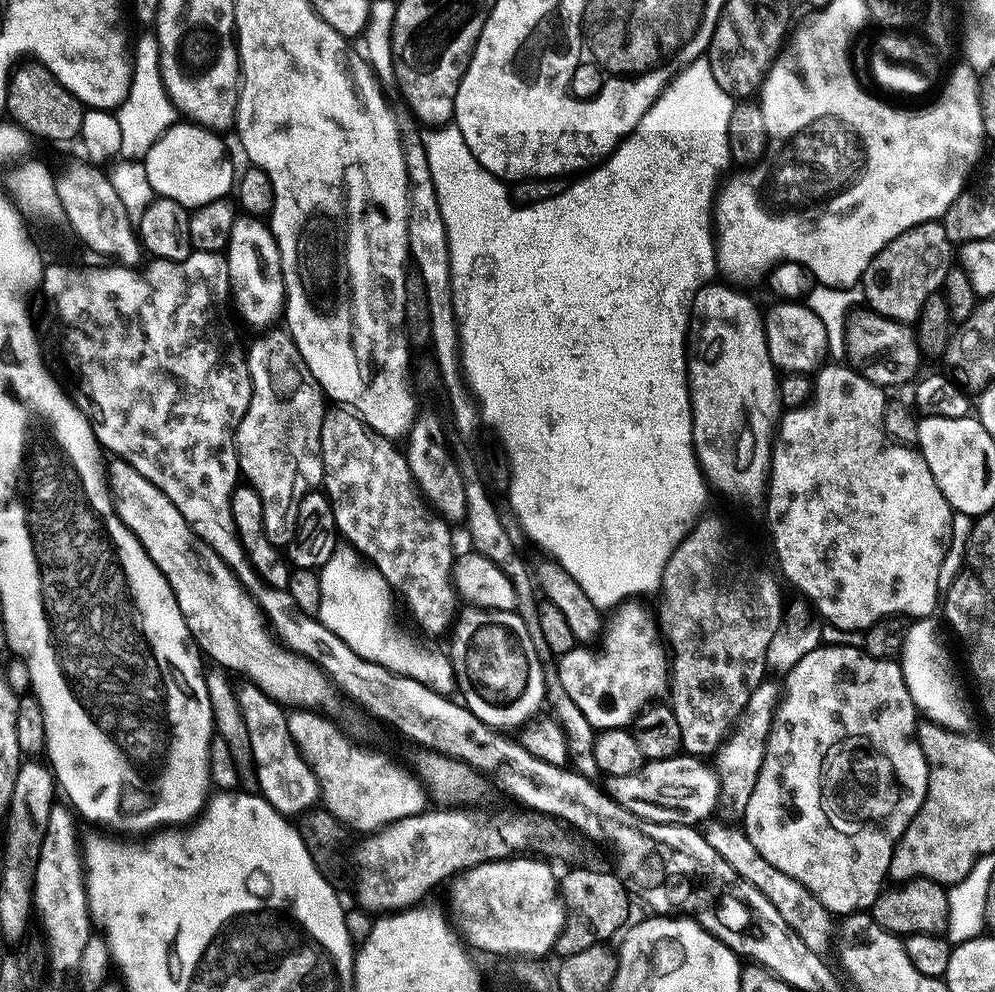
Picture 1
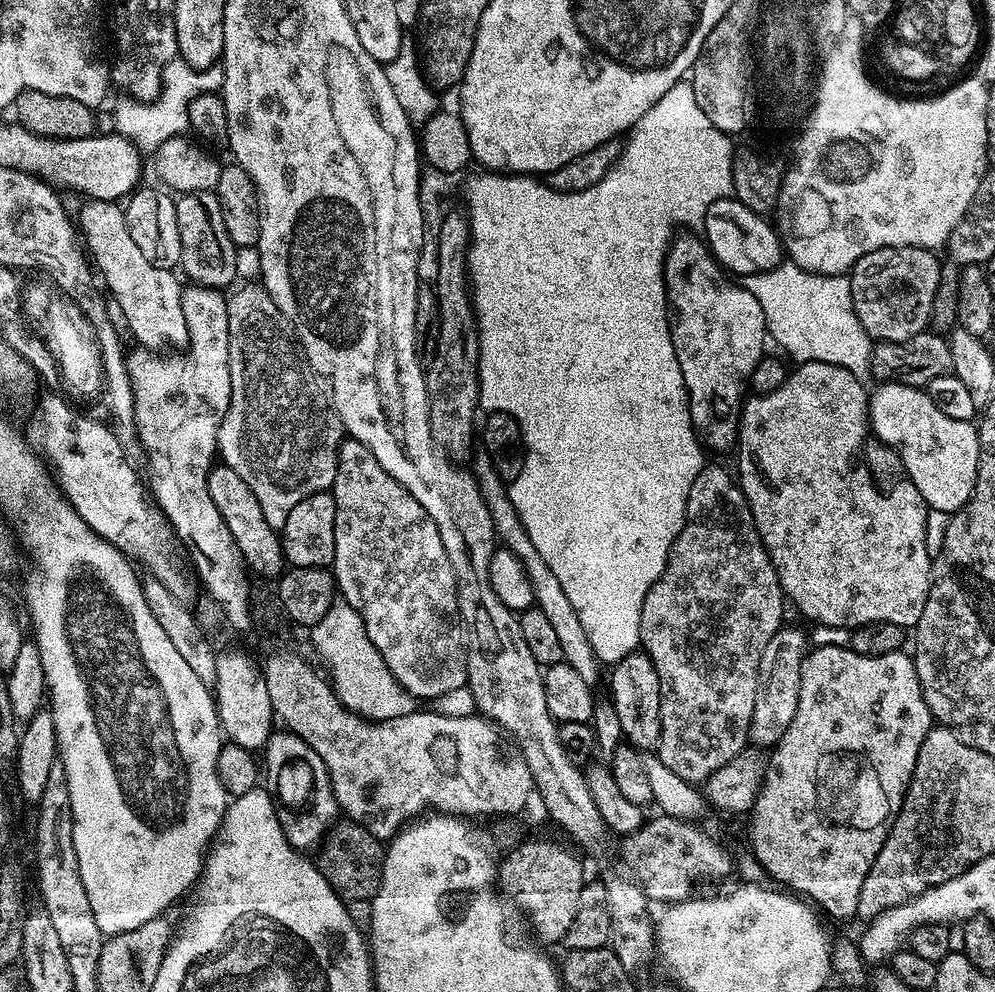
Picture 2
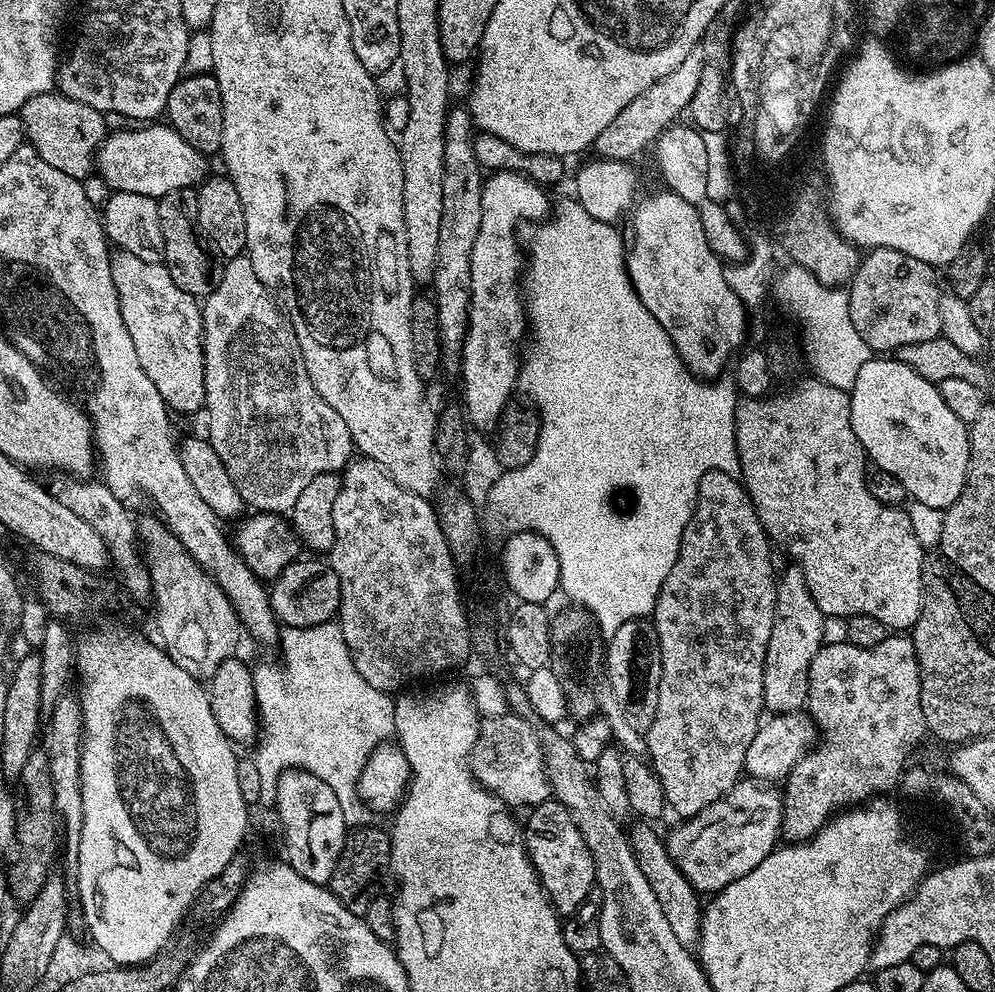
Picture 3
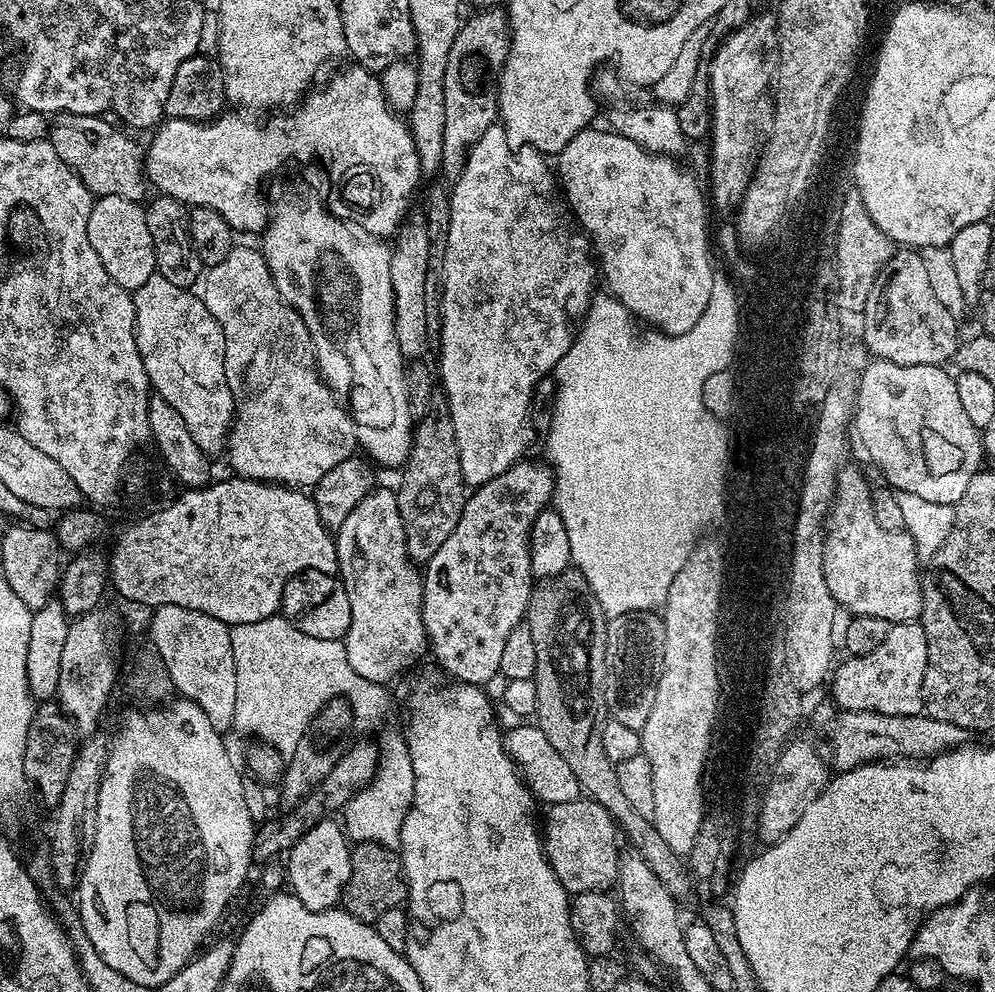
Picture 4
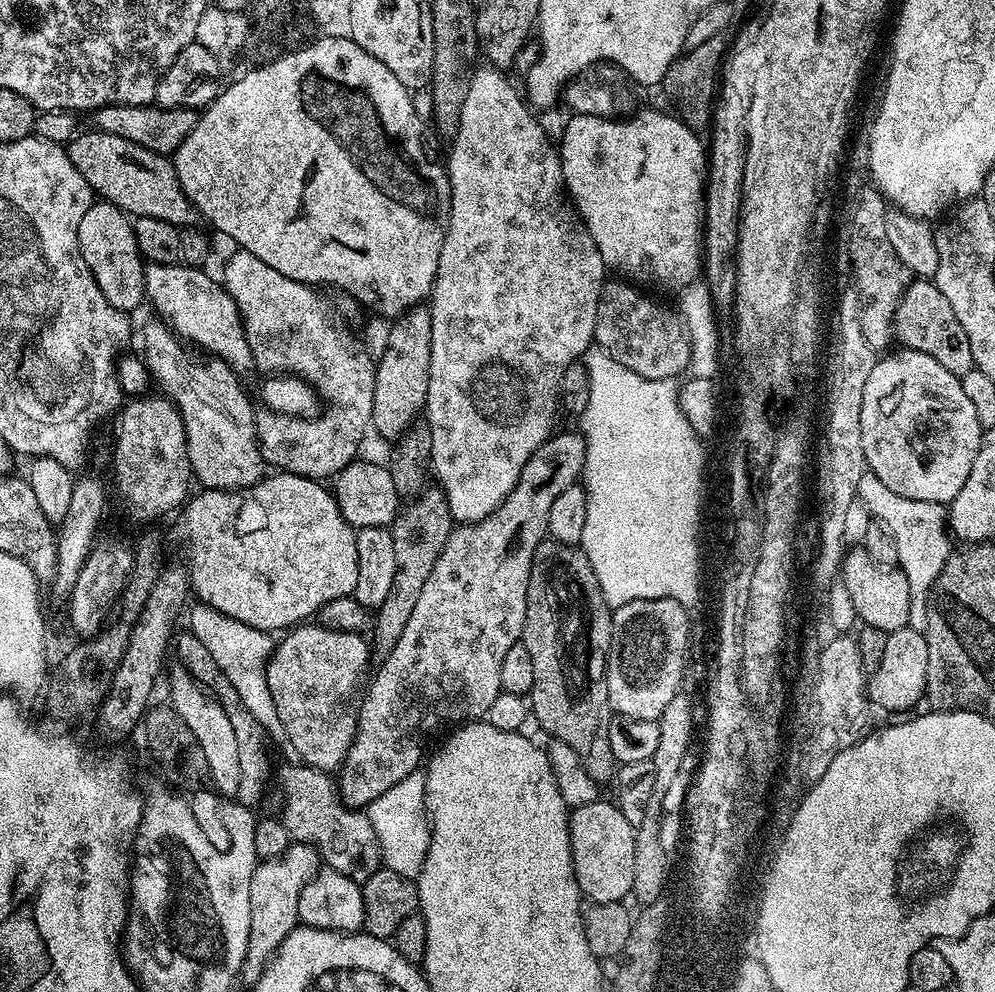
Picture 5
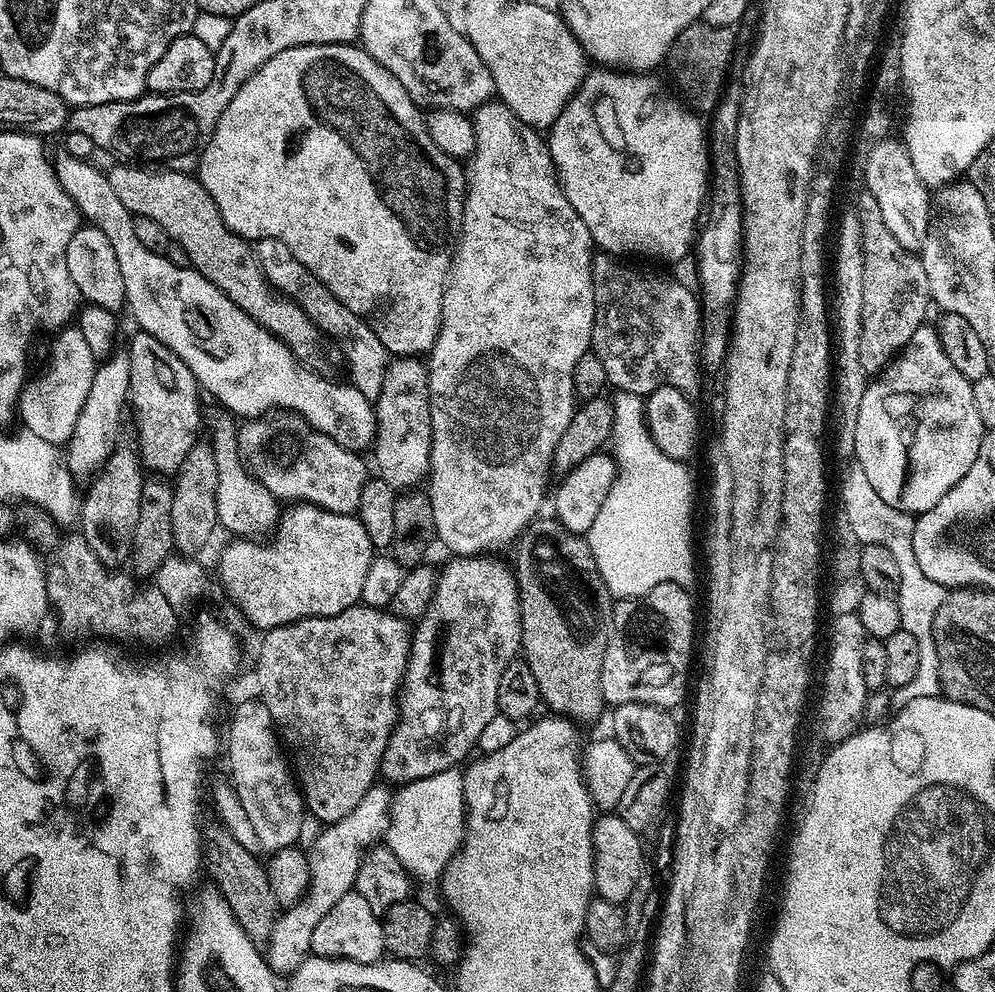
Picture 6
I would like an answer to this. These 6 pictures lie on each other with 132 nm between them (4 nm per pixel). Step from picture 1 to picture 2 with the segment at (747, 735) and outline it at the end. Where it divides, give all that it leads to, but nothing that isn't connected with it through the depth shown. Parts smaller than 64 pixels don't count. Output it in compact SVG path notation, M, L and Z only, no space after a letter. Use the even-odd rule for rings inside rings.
M782 626L766 642L766 650L762 650L762 662L758 662L758 694L754 694L754 714L750 718L750 730L748 731L749 741L761 749L768 750L775 746L786 734L790 722L794 722L794 710L798 710L798 690L800 689L800 679L802 678L802 662L810 651L810 636L807 631L800 628L788 628Z

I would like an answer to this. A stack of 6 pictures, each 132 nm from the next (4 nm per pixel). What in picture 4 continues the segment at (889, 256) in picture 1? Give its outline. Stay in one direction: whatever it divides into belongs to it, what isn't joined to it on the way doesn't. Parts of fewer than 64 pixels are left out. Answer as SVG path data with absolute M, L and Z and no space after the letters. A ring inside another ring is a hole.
M907 246L901 247L899 250L893 251L892 257L882 266L882 270L876 278L870 290L870 294L864 303L864 311L862 313L864 321L860 324L860 332L864 335L864 344L868 347L869 357L885 360L886 362L894 362L898 366L934 366L939 364L941 366L947 365L955 357L958 347L958 339L956 340L956 324L958 324L957 317L954 317L946 310L946 306L942 306L942 302L938 302L937 296L934 295L934 289L930 287L930 281L926 274L926 266L922 263L919 251L913 250Z

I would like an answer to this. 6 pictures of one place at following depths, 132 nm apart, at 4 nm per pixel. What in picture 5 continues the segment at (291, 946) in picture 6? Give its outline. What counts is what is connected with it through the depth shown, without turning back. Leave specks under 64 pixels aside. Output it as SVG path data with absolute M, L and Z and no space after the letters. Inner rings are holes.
M289 843L288 849L275 860L260 860L250 878L250 938L248 939L248 960L253 973L263 972L269 960L275 956L280 943L298 926L298 898L313 876L321 871L322 859L311 844Z

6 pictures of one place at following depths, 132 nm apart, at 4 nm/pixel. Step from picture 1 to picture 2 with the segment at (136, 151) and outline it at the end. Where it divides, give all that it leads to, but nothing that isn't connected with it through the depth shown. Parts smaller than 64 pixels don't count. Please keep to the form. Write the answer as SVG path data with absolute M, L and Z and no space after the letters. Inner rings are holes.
M179 58L171 60L162 70L162 74L160 75L160 92L155 100L152 100L149 104L144 104L140 100L133 100L131 98L121 99L121 104L117 106L116 113L112 116L113 122L116 123L115 131L129 140L142 154L152 154L167 139L174 138L189 131L188 103L202 92L216 92L223 85L223 82L224 73L219 67L213 66L197 70L188 67Z

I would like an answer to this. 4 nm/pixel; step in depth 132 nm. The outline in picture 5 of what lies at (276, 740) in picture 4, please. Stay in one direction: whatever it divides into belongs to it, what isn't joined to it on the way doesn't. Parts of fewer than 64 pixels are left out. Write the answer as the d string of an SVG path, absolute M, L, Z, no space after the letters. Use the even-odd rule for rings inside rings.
M193 603L192 624L190 631L196 635L198 642L210 650L210 658L218 662L218 670L230 678L230 686L238 690L238 698L242 698L242 706L254 714L254 718L269 737L283 741L282 722L278 722L278 710L274 706L274 698L270 694L266 672L268 660L272 657L274 640L269 633L258 630L254 626L246 626L246 622L238 622L238 618L230 618L209 604Z

